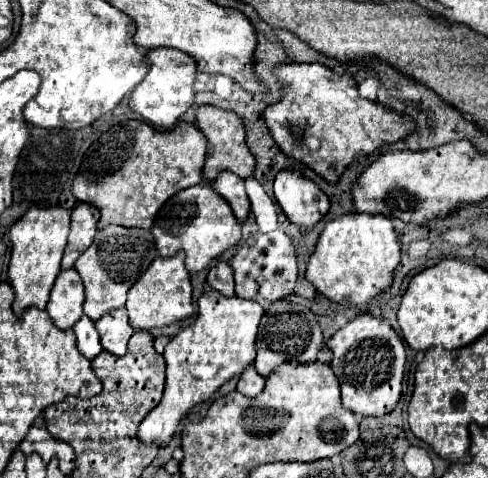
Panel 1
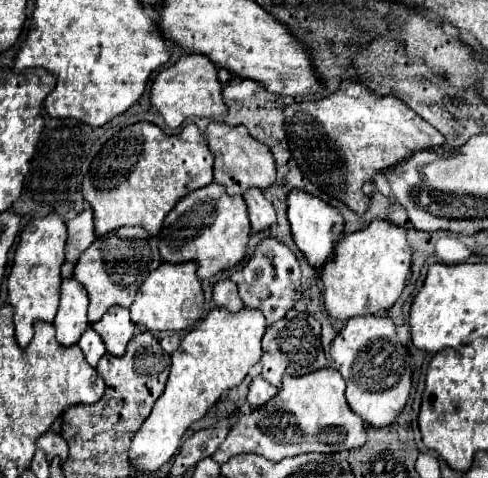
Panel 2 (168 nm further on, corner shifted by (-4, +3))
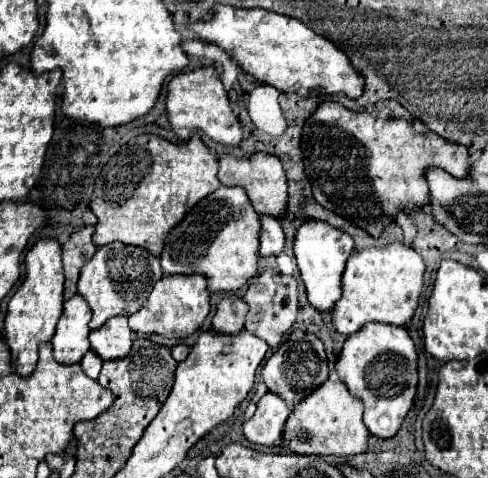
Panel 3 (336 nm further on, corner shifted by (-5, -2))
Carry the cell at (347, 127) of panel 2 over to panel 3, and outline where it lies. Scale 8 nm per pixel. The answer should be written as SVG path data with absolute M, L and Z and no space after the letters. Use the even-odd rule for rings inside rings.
M324 101L306 119L302 129L300 149L304 159L304 171L306 177L310 179L314 199L322 207L346 217L348 221L370 233L372 237L378 237L380 231L390 221L394 221L398 211L420 209L430 203L428 185L424 179L424 169L428 165L440 167L454 177L466 177L468 173L468 149L428 131L428 127L422 121L414 119L398 101L380 103L378 107L364 113L354 113L342 107L340 103Z

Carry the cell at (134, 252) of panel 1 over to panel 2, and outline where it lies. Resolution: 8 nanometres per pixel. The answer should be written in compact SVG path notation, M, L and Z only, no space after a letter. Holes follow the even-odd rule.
M97 238L75 264L73 278L81 282L89 294L89 322L97 322L111 306L129 308L139 286L145 282L149 272L153 272L159 264L159 248L157 238L149 240L109 240Z

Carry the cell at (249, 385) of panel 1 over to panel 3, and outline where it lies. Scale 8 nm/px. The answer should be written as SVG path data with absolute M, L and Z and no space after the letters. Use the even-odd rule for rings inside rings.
M266 393L258 401L258 409L254 417L244 423L246 439L250 443L264 447L278 445L282 439L282 429L288 419L288 413L290 409L286 407L286 403L282 403L282 399L278 399L278 395Z

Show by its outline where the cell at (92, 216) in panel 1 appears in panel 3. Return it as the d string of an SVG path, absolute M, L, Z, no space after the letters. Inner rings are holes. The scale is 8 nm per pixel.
M86 225L70 235L70 239L62 245L62 259L64 259L64 271L66 271L66 285L64 285L64 297L72 297L76 293L76 281L80 275L82 265L92 259L96 245L92 241L94 227Z

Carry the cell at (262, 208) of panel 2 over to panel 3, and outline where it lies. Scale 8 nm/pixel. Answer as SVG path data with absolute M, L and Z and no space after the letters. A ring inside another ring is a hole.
M260 215L260 255L278 255L284 247L284 233L280 221L268 215Z

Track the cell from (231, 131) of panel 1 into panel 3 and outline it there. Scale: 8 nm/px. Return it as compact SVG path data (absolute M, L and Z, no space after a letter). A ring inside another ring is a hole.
M262 151L250 153L246 157L234 157L230 153L224 153L220 155L218 163L220 163L218 181L226 187L242 187L248 193L248 199L258 213L274 215L274 217L282 217L286 213L286 201L288 201L286 175L278 157Z

